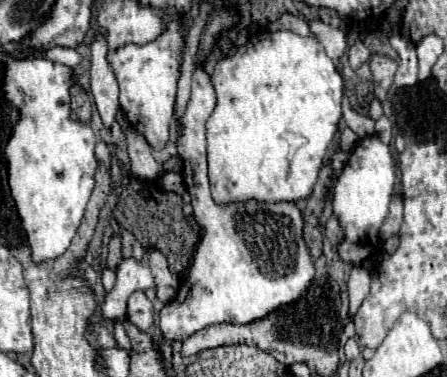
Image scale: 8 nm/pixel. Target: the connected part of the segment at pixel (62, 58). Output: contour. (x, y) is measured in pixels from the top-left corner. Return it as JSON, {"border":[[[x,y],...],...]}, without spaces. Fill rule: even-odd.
{"border":[[[53,47],[51,51],[43,53],[45,57],[49,57],[51,61],[69,65],[69,67],[77,67],[81,63],[81,55],[75,49],[61,49],[61,47]]]}

